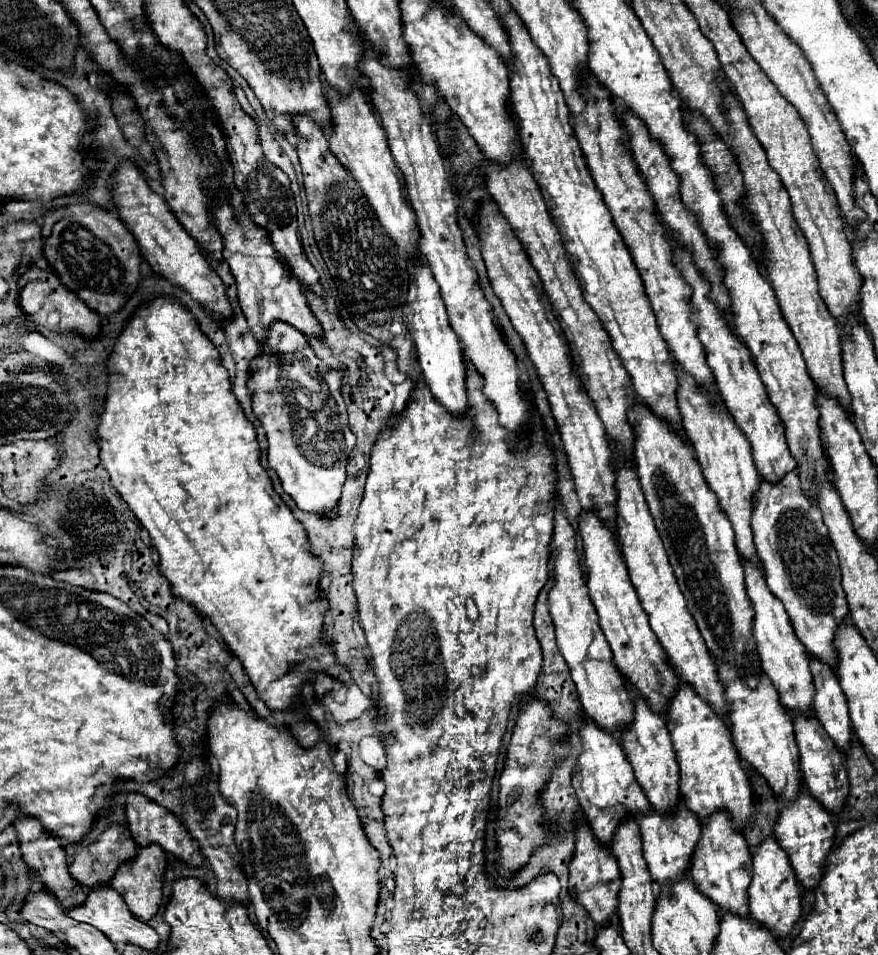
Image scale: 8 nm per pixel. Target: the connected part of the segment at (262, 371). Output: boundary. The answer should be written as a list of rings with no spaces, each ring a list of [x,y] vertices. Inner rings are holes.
[[[272,323],[270,335],[262,343],[262,353],[250,359],[246,387],[252,393],[252,411],[268,437],[268,465],[278,473],[282,489],[296,501],[298,509],[302,511],[334,515],[342,485],[346,481],[346,461],[356,445],[356,437],[348,427],[340,385],[342,375],[336,371],[324,371],[324,363],[316,357],[308,339],[288,323]],[[282,347],[294,347],[294,353],[284,353]]]

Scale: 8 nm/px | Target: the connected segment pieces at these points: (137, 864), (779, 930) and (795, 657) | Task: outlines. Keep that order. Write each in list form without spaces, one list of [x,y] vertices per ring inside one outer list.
[[[150,843],[146,847],[138,847],[136,857],[122,863],[114,877],[110,879],[110,887],[114,887],[122,899],[126,901],[126,905],[130,907],[130,911],[138,917],[142,917],[142,921],[148,921],[160,907],[162,901],[162,875],[164,875],[164,867],[166,867],[166,855],[164,849],[156,843]]]
[[[770,835],[762,839],[752,855],[752,883],[748,887],[748,901],[750,901],[750,913],[760,923],[766,925],[776,937],[784,937],[790,933],[792,925],[800,917],[800,885],[794,875],[794,869],[790,867],[790,859],[786,857],[786,851],[780,847],[780,843]]]
[[[742,557],[742,567],[744,567],[744,583],[746,583],[746,593],[754,609],[754,619],[752,619],[752,639],[756,643],[756,653],[762,661],[762,671],[774,681],[774,687],[778,689],[782,705],[792,711],[800,709],[804,713],[812,711],[812,695],[814,695],[814,685],[812,685],[812,675],[808,669],[808,653],[806,647],[800,643],[800,639],[794,635],[792,623],[788,619],[788,613],[778,601],[772,591],[766,585],[766,577],[760,565],[748,561]]]

